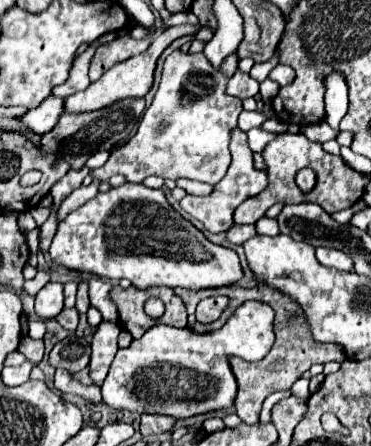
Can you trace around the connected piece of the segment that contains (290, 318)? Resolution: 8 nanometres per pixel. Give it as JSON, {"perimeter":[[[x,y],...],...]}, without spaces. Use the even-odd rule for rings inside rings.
{"perimeter":[[[226,285],[226,287],[220,287],[220,289],[204,289],[200,291],[176,287],[174,291],[180,295],[189,315],[195,313],[198,301],[202,301],[202,299],[216,295],[223,295],[230,299],[226,311],[222,313],[218,320],[210,325],[202,325],[196,322],[191,327],[192,331],[198,334],[205,334],[220,329],[226,323],[226,319],[230,317],[230,313],[234,313],[236,307],[240,307],[244,301],[250,301],[250,299],[270,303],[270,307],[274,309],[274,313],[276,313],[276,317],[274,317],[276,341],[274,341],[270,353],[258,363],[248,363],[248,361],[244,361],[240,357],[230,357],[228,359],[230,365],[232,365],[232,373],[236,373],[236,381],[238,381],[238,395],[236,395],[236,401],[234,401],[234,413],[248,425],[258,423],[262,401],[270,393],[280,391],[280,389],[290,389],[292,383],[296,379],[300,379],[302,373],[308,371],[314,363],[328,363],[328,361],[344,361],[346,359],[346,353],[344,353],[344,349],[340,345],[336,345],[336,343],[316,343],[310,337],[310,331],[308,331],[308,325],[304,321],[304,313],[302,313],[300,305],[290,301],[288,297],[282,297],[274,289],[268,289],[268,287],[262,287],[262,285],[256,285],[252,289],[242,289],[238,285]]]}

